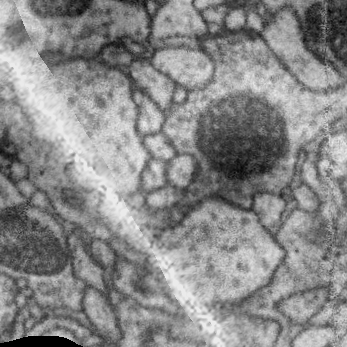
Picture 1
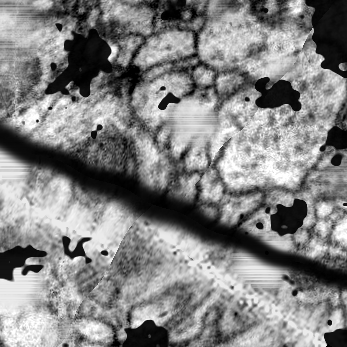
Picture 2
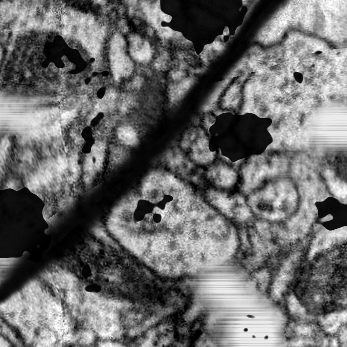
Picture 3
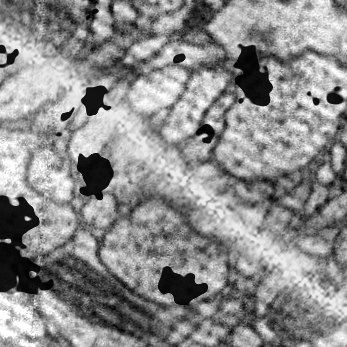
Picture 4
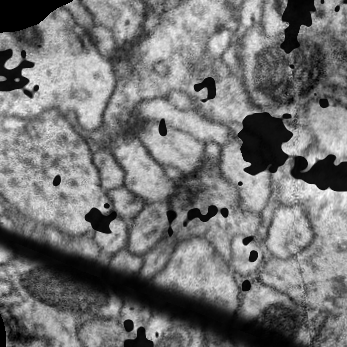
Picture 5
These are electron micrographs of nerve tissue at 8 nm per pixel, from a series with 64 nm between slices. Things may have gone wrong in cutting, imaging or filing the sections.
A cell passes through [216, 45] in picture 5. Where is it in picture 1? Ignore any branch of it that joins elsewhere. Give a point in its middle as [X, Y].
[236, 19]

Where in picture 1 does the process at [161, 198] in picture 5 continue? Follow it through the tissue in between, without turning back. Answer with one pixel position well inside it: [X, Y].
[155, 85]

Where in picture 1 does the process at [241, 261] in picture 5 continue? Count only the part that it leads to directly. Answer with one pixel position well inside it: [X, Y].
[269, 207]

